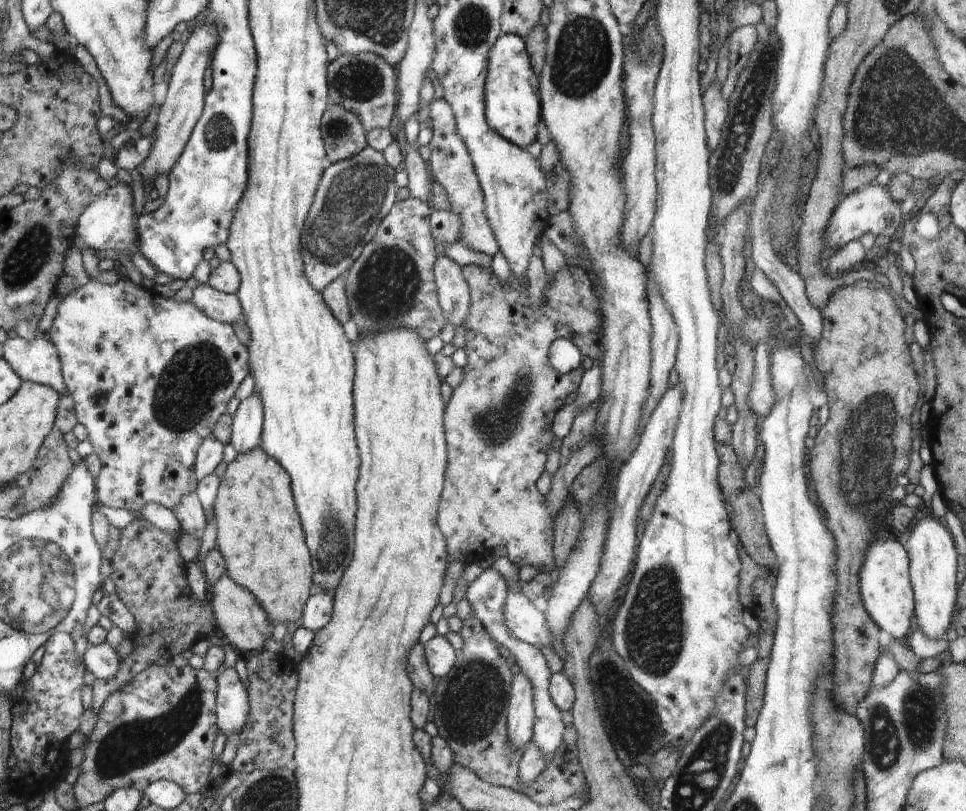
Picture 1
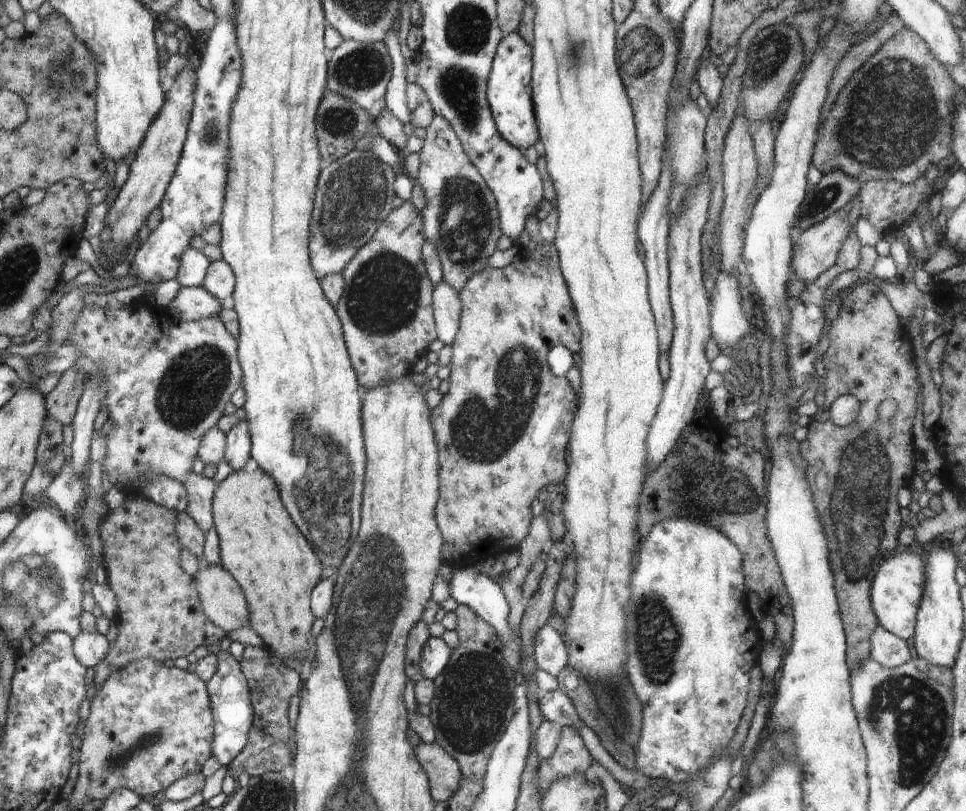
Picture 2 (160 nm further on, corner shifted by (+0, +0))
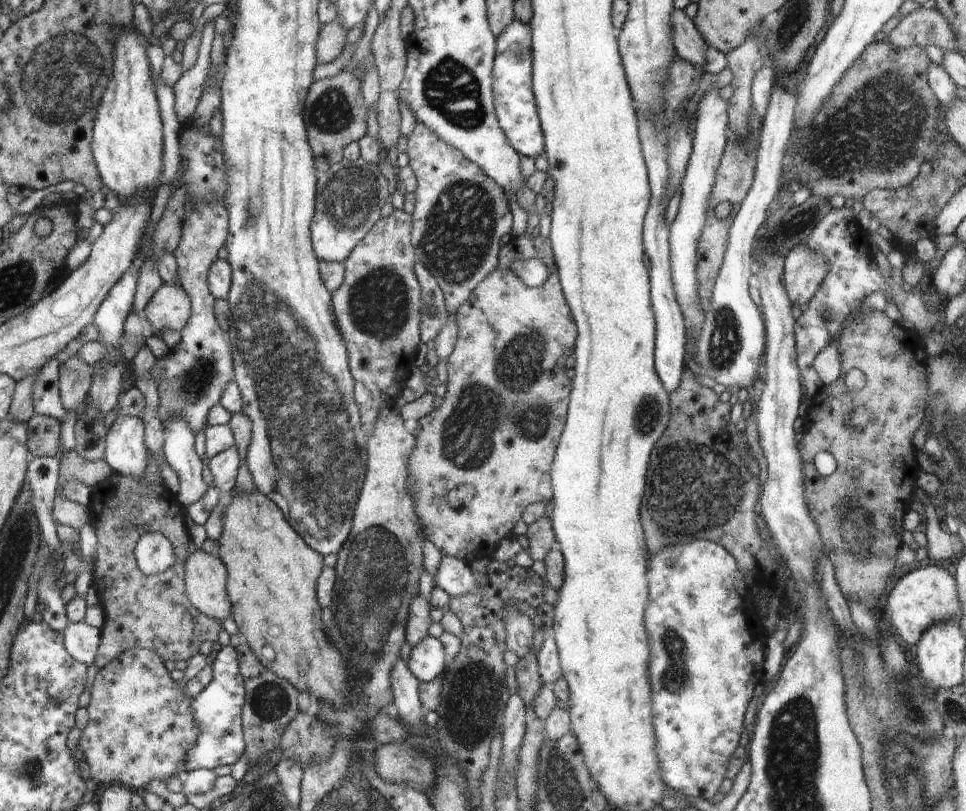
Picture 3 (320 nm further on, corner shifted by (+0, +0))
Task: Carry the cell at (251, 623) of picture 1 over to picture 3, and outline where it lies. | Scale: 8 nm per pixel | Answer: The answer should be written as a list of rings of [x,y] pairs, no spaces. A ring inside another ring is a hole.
[[[194,549],[188,559],[187,595],[201,613],[220,622],[231,616],[234,605],[227,595],[227,567],[219,556]]]

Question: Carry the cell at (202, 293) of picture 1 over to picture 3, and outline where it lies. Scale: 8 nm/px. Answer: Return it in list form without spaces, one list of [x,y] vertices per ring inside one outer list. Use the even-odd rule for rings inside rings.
[[[162,284],[146,304],[142,316],[154,328],[152,336],[162,335],[164,328],[182,332],[191,316],[191,301],[182,287]]]

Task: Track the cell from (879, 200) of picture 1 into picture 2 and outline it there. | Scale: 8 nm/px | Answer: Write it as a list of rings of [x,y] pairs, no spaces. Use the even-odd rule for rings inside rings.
[[[836,212],[821,223],[796,232],[795,237],[793,237],[793,255],[791,258],[791,270],[795,275],[795,280],[804,280],[806,285],[812,284],[823,272],[836,264],[838,251],[850,229],[853,229],[853,226],[850,225],[847,218],[845,216],[840,218]]]

